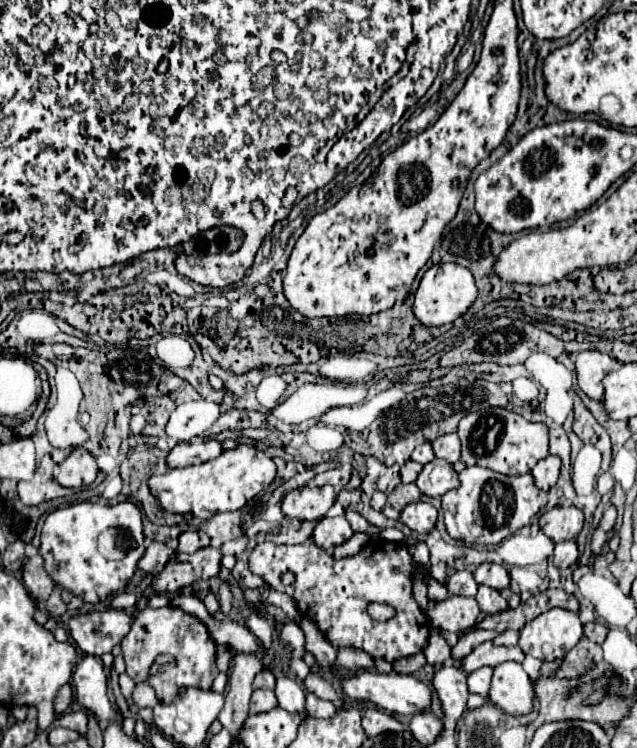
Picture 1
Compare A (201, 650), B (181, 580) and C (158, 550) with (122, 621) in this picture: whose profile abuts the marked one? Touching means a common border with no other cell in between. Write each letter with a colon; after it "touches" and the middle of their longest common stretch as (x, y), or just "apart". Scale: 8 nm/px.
A: touches (129, 631)
B: apart
C: apart

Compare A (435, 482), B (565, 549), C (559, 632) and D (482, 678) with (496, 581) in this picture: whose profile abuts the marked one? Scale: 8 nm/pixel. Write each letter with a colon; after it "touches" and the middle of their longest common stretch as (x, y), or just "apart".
A: apart
B: apart
C: apart
D: apart

